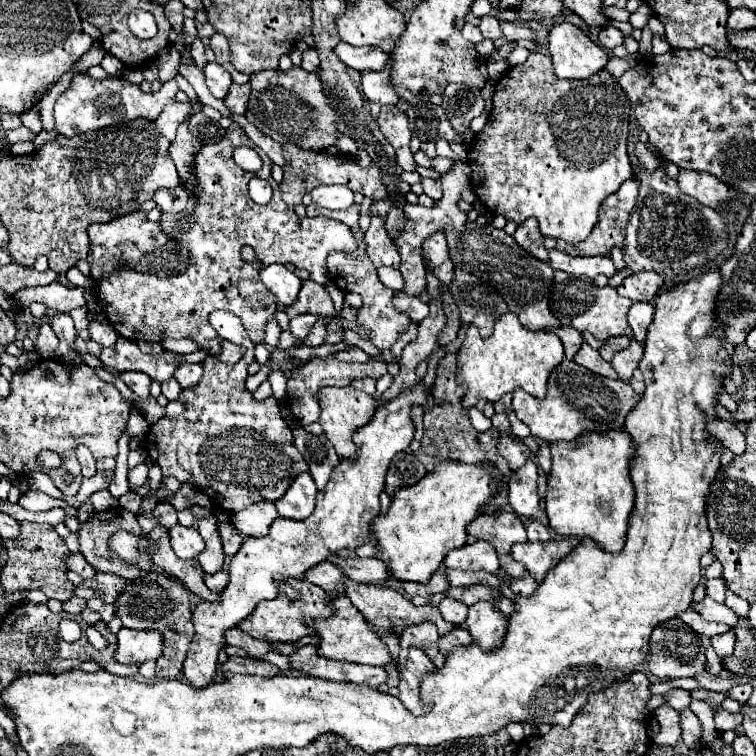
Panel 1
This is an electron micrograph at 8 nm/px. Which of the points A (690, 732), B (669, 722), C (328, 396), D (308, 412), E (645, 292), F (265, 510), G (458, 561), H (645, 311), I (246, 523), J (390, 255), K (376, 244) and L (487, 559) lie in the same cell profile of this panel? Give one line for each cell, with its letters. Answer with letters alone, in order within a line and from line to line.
A
B
C
D
E
F I
G L
H
J K

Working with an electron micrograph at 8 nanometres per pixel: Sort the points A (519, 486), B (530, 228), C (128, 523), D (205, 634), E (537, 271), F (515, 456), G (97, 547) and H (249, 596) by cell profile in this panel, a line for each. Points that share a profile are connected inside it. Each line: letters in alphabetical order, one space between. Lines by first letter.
A
B
C G
D H
E
F

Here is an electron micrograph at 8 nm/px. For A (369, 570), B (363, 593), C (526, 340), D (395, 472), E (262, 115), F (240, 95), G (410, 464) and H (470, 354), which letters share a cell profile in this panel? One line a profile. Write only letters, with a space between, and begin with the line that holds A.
A
B
C H
D G
E
F

